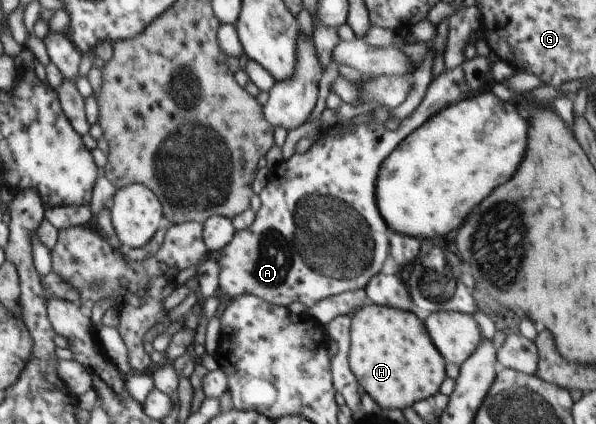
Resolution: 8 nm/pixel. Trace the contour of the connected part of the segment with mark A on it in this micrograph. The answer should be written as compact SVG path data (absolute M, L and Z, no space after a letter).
M482 50L469 62L432 78L421 104L403 118L397 130L353 122L351 132L343 136L327 132L307 152L295 153L271 170L267 186L259 193L261 208L253 224L237 230L231 242L219 250L217 294L233 299L253 295L283 307L297 301L313 307L323 298L365 288L381 272L390 248L390 232L377 208L381 164L433 114L481 90L491 68L485 56Z

